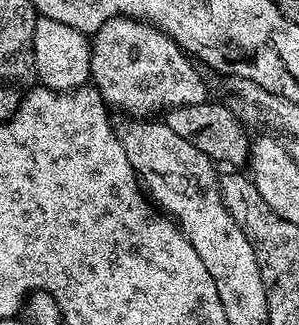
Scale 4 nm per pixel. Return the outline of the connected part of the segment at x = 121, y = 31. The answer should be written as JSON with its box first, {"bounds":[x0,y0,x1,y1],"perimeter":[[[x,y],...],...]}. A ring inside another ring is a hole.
{"bounds":[89,19,206,117],"perimeter":[[[112,19],[91,36],[89,73],[92,86],[110,108],[118,107],[129,117],[149,117],[152,111],[206,102],[205,87],[196,69],[190,56],[170,35],[138,19]]]}

